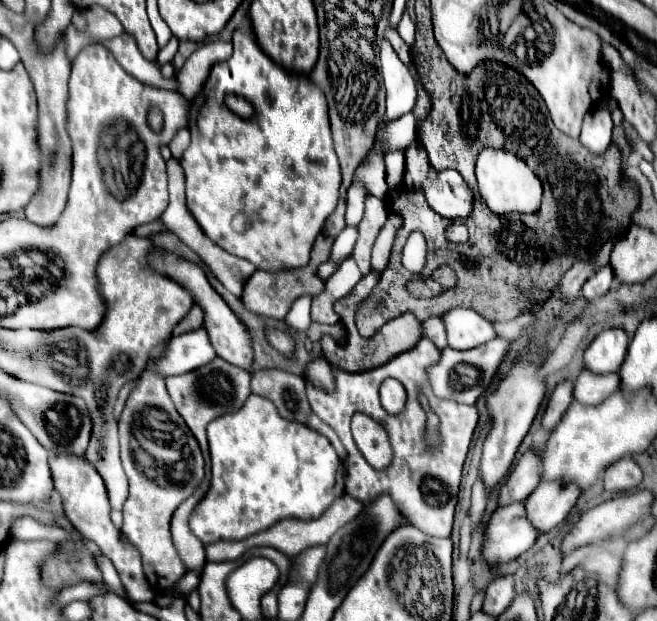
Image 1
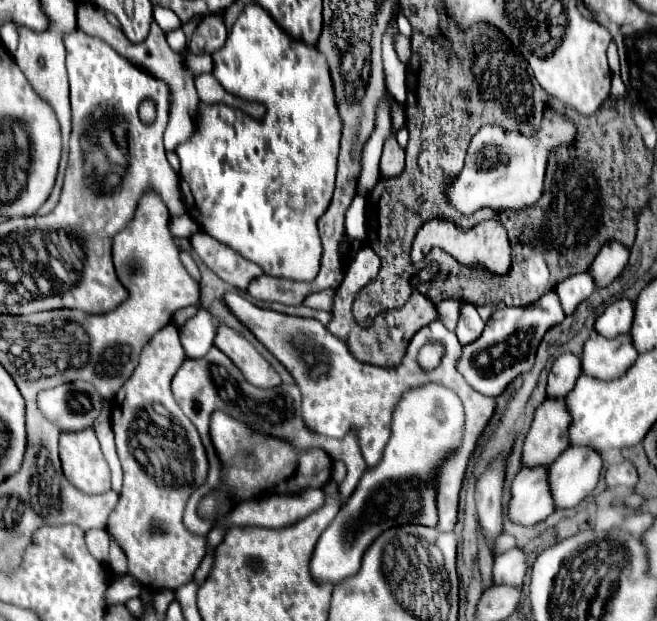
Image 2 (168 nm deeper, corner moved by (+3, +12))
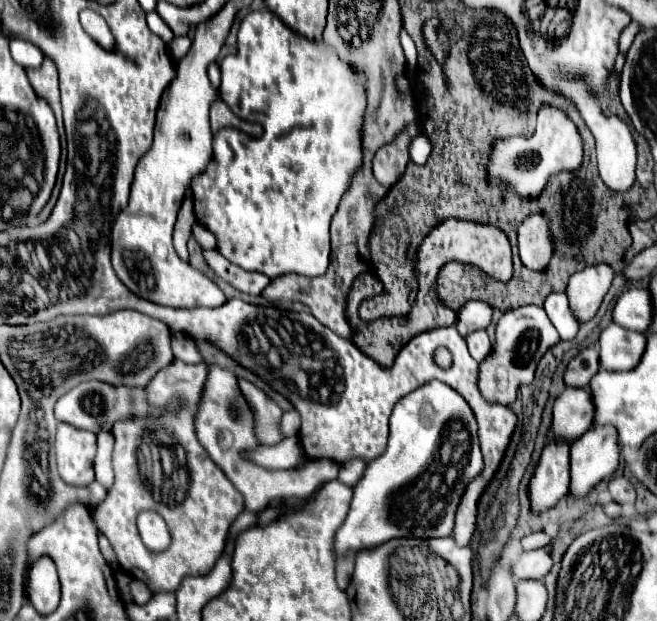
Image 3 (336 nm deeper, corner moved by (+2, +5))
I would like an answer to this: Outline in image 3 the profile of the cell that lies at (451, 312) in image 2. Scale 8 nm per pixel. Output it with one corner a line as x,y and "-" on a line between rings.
471,301
471,303
465,303
459,311
457,311
457,321
455,321
455,327
459,331
459,335
469,335
471,331
477,331
477,329
485,329
491,321
491,313
493,309
483,303
483,301

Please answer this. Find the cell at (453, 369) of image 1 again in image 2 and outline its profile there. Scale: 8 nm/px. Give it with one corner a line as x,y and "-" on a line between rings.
554,292
544,294
538,302
530,304
530,306
498,308
492,312
492,316
486,322
486,328
484,328
482,336
476,340
476,344
464,346
462,364
458,364
458,368
474,390
478,390
480,394
486,394
486,396
498,396
508,388
508,384
514,378
524,376
532,370
538,344
542,342
544,334
550,328
554,328
556,324
560,324
562,320
564,320
564,312
562,312

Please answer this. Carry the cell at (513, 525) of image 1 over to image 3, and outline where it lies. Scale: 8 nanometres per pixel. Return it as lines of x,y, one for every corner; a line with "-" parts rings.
547,443
539,463
535,465
533,477
529,479
527,495
531,511
541,515
553,509
559,499
569,491
569,445
565,443

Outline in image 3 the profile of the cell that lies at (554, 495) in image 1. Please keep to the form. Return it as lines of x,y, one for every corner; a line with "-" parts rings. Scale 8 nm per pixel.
591,427
571,445
569,495
587,497
593,487
609,477
619,465
617,431
613,427

